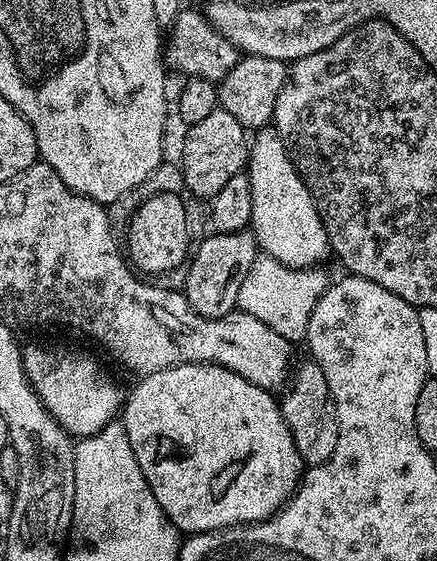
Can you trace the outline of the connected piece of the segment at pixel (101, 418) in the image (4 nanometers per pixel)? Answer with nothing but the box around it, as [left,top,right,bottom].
[22,343,123,437]

